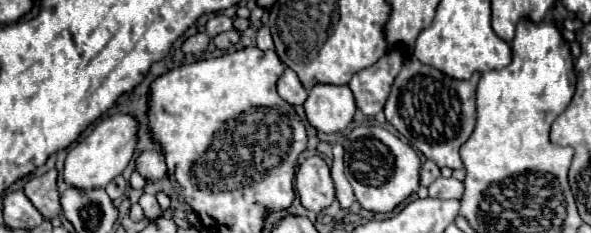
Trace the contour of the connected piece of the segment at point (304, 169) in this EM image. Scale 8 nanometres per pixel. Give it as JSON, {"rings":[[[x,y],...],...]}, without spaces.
{"rings":[[[311,156],[303,164],[299,164],[295,188],[301,204],[313,212],[321,212],[335,198],[331,170],[319,156]]]}

